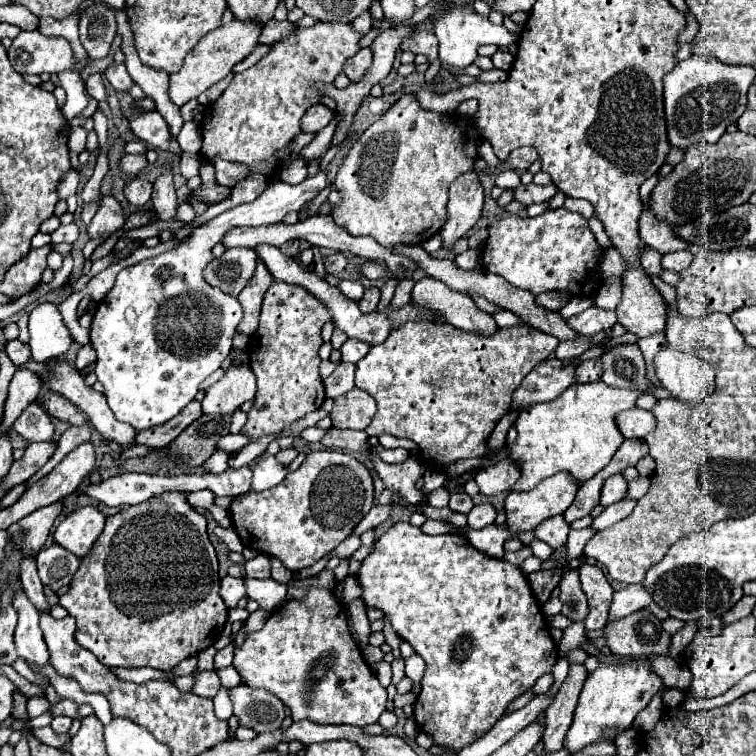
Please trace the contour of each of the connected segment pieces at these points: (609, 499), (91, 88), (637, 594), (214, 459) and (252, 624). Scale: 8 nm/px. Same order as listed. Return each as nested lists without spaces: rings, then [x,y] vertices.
[[[616,473],[608,477],[602,485],[602,495],[600,495],[600,505],[608,507],[612,503],[618,503],[626,497],[626,479],[622,473]]]
[[[92,73],[85,82],[86,91],[90,97],[94,97],[96,101],[106,101],[106,89],[102,83],[102,75]]]
[[[638,583],[638,585],[628,585],[622,591],[616,591],[610,603],[608,611],[608,621],[618,621],[638,609],[644,609],[650,605],[652,599],[648,597],[648,591]]]
[[[216,449],[216,453],[204,463],[204,467],[206,467],[208,471],[212,471],[212,473],[222,473],[222,471],[228,467],[226,461],[228,461],[228,453]]]
[[[258,609],[258,611],[250,613],[250,617],[246,621],[246,629],[248,631],[259,631],[262,629],[262,625],[266,623],[266,619],[268,619],[268,613],[264,609]]]

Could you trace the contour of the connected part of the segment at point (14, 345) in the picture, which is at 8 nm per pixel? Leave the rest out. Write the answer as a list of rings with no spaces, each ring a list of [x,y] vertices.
[[[14,339],[14,341],[6,343],[6,355],[10,357],[10,361],[16,367],[20,367],[20,365],[24,365],[30,359],[30,349],[28,349],[26,343],[20,343],[18,339]]]

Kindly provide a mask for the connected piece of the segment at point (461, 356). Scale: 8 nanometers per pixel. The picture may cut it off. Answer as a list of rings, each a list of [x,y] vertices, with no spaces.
[[[406,321],[398,329],[392,329],[388,341],[372,347],[368,355],[356,363],[356,387],[368,391],[378,403],[376,417],[368,425],[366,433],[374,437],[390,433],[414,441],[420,449],[420,459],[438,469],[446,469],[450,463],[460,459],[484,457],[488,453],[486,441],[490,433],[512,409],[514,391],[536,363],[554,353],[558,343],[556,337],[528,325],[500,327],[492,335],[480,335],[456,329],[448,323]]]

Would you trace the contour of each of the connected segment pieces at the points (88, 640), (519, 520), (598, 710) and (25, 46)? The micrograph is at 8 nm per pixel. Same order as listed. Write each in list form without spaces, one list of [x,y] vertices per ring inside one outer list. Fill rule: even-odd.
[[[162,493],[160,497],[152,497],[140,505],[134,507],[126,507],[120,513],[106,517],[106,527],[100,533],[100,537],[96,539],[96,543],[92,545],[92,549],[82,557],[82,565],[76,571],[70,589],[60,597],[60,605],[76,619],[76,633],[74,639],[88,649],[90,653],[96,655],[96,659],[106,665],[106,667],[126,667],[126,669],[134,669],[134,667],[152,667],[158,671],[172,671],[180,661],[184,661],[186,657],[198,655],[200,651],[204,651],[206,647],[214,645],[214,641],[222,635],[222,629],[226,625],[228,619],[228,607],[224,605],[222,597],[218,595],[218,587],[220,587],[220,577],[218,577],[218,559],[216,559],[216,551],[208,539],[206,533],[206,519],[204,515],[196,513],[192,509],[192,505],[188,505],[186,501],[186,493]]]
[[[557,473],[544,479],[532,491],[510,493],[504,501],[508,531],[534,531],[544,519],[562,515],[574,501],[576,491],[578,485],[572,485],[564,473]]]
[[[630,661],[626,665],[606,665],[600,663],[600,667],[588,675],[578,707],[574,711],[574,721],[566,733],[564,749],[570,753],[576,753],[592,743],[606,741],[606,729],[628,729],[636,715],[652,701],[652,697],[662,689],[662,679],[654,675],[648,667],[648,663],[642,661]]]
[[[20,31],[6,51],[16,73],[60,73],[72,67],[72,47],[64,37],[46,37],[40,31]]]

